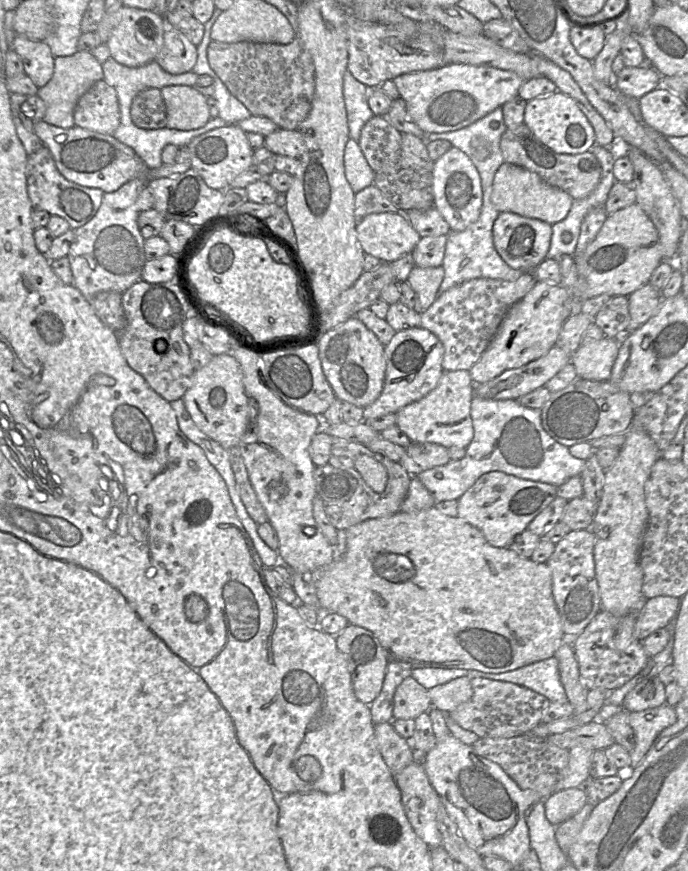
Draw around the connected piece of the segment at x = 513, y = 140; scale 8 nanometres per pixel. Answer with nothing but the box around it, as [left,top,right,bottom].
[500,123,601,200]

